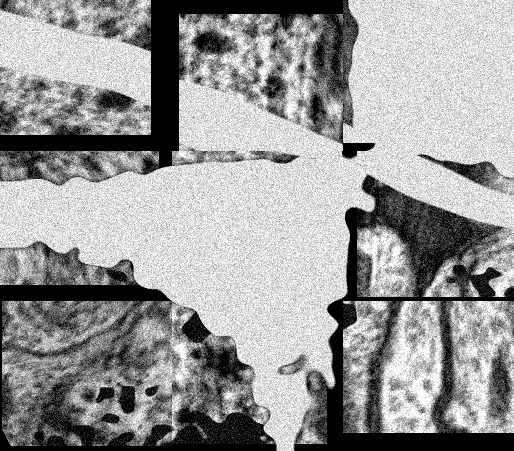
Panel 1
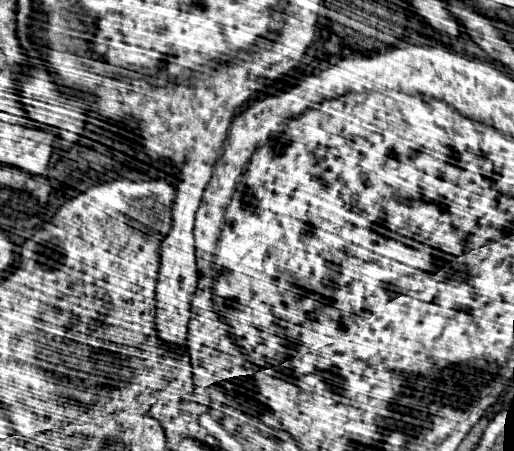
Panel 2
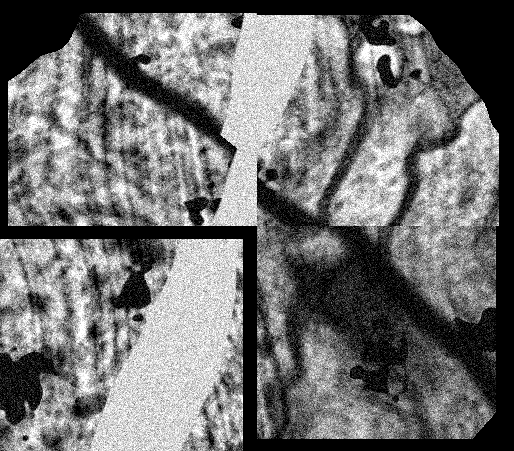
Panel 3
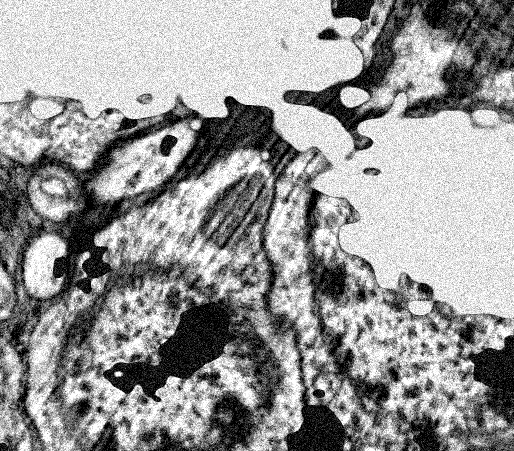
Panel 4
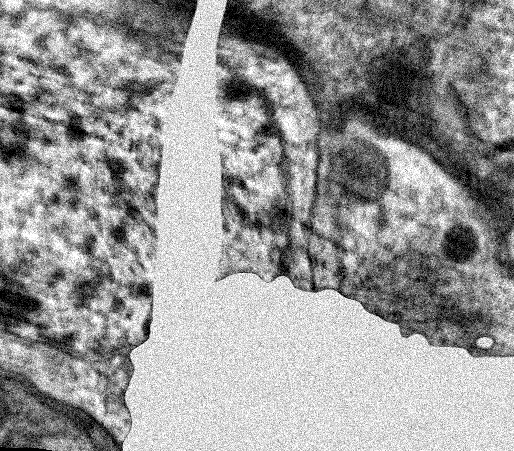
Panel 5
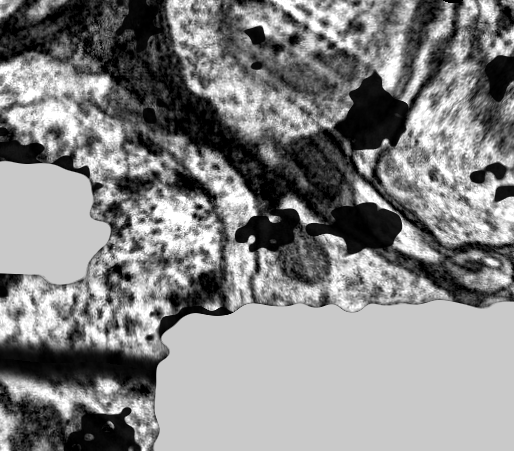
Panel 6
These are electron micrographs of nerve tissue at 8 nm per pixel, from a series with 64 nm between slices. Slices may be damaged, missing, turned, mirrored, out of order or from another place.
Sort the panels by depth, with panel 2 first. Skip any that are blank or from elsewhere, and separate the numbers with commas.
2, 5, 6, 4, 3, 1

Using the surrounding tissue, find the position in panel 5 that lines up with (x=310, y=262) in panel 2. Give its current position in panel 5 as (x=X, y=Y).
(x=137, y=172)

